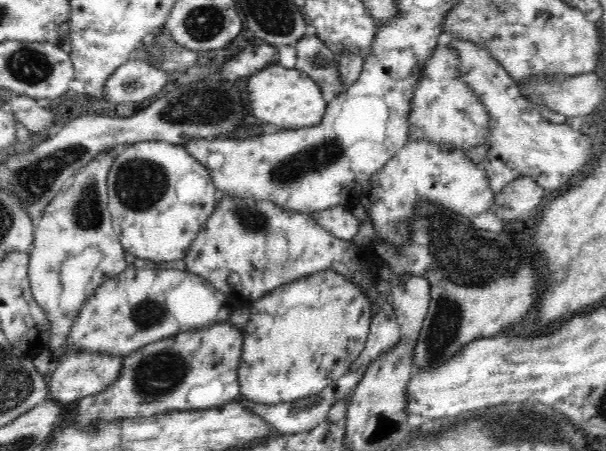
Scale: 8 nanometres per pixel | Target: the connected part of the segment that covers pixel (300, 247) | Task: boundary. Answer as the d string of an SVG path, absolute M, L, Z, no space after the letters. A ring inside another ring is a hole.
M220 199L188 250L184 258L186 270L200 275L230 302L238 299L258 301L272 289L279 289L324 269L331 269L345 277L356 277L349 280L364 289L364 293L372 287L372 283L364 281L370 275L368 259L364 257L368 251L363 251L352 240L334 237L309 214L282 209L267 199Z

